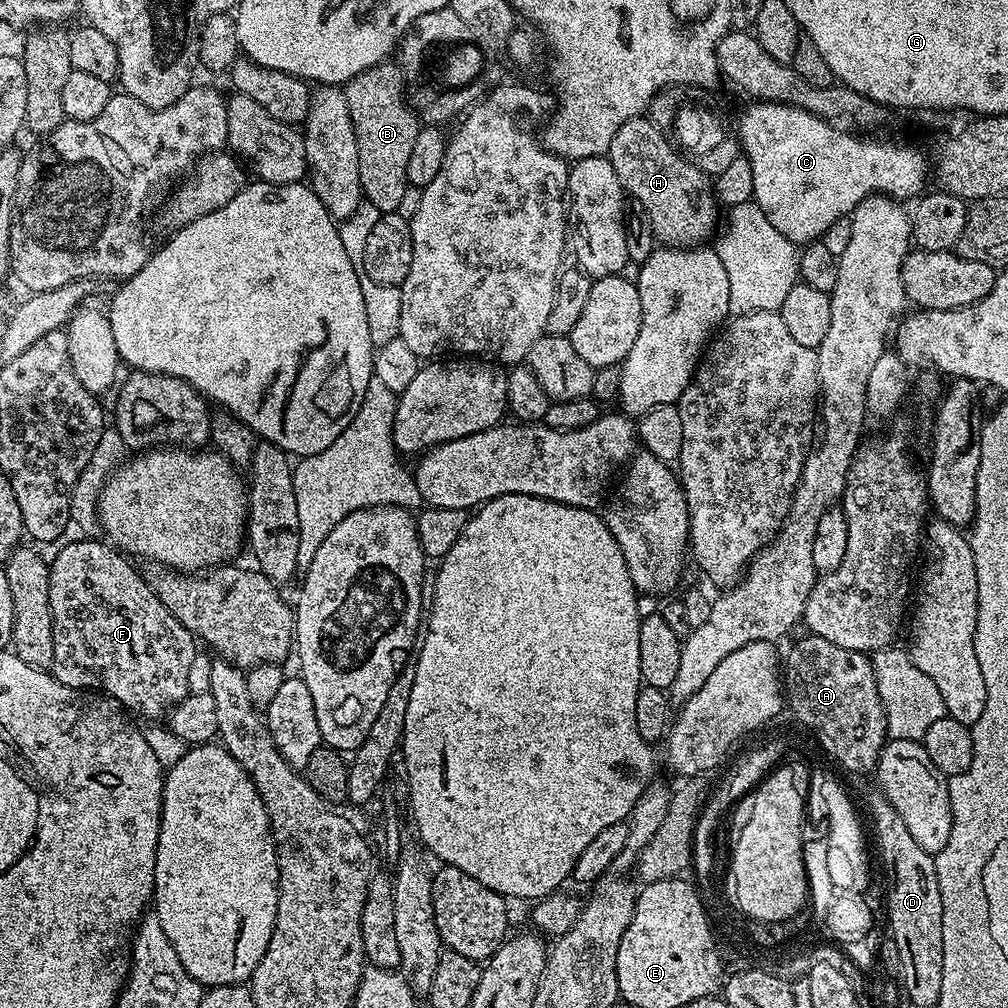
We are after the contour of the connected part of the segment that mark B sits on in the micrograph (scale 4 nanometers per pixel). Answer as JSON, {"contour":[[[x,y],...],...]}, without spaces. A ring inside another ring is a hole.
{"contour":[[[396,62],[376,64],[343,85],[346,106],[350,106],[350,118],[354,122],[354,138],[358,142],[360,191],[363,199],[373,203],[380,213],[397,211],[404,195],[410,191],[410,150],[414,150],[422,124],[410,104],[404,101],[404,87],[404,70]]]}

